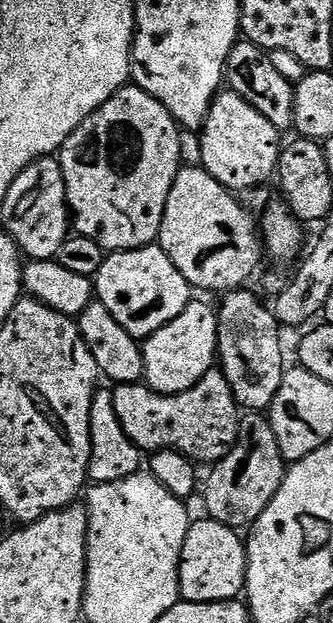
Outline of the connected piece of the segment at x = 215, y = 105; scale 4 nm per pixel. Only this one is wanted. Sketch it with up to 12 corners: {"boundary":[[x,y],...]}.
{"boundary":[[231,90],[200,129],[202,167],[241,194],[277,175],[281,129]]}

